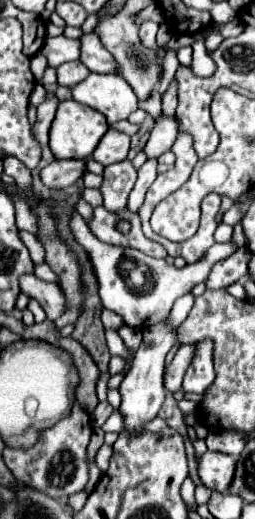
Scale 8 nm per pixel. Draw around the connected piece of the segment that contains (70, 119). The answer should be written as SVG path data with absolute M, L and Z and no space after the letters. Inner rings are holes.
M63 100L57 106L57 114L55 114L55 120L51 124L49 148L57 160L73 160L73 158L85 160L93 154L101 136L107 132L107 128L109 128L107 120L97 110L91 110L89 106L83 106L75 100Z

